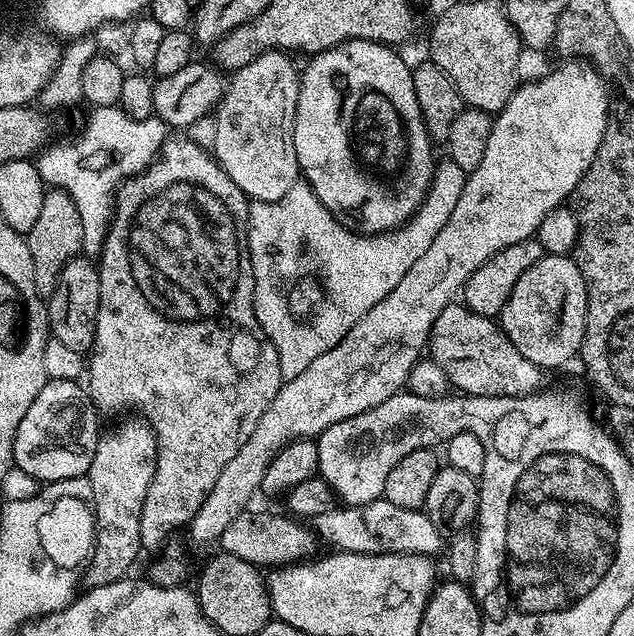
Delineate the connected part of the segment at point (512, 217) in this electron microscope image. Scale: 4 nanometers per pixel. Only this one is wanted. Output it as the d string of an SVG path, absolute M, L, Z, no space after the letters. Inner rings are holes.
M564 65L568 66L554 71L553 74L546 75L545 78L538 79L537 82L528 82L525 86L524 83L517 85L516 91L512 93L508 103L492 119L492 131L490 132L490 140L486 140L486 156L482 156L482 164L478 164L478 168L471 170L465 177L462 196L458 196L458 204L454 204L454 212L450 212L450 220L446 220L446 224L442 224L442 232L438 232L438 236L434 236L434 241L430 243L430 248L426 248L426 252L422 252L422 256L418 256L418 260L414 260L414 265L411 266L410 272L406 272L406 276L402 276L402 280L398 280L398 285L382 300L378 300L378 304L374 304L374 308L370 308L370 312L366 312L366 316L359 318L354 324L354 328L350 328L350 332L346 332L346 336L342 336L342 340L338 344L334 344L334 348L330 348L330 352L322 352L322 356L318 356L318 360L314 360L314 364L310 364L310 368L306 368L306 372L302 372L302 376L294 376L281 385L278 396L274 396L274 400L266 408L266 412L262 412L262 420L258 420L258 424L254 424L254 432L250 432L250 436L246 436L246 444L242 444L242 448L238 448L237 454L226 463L226 468L222 468L218 480L214 480L214 488L210 488L206 500L202 500L202 508L198 508L198 512L193 516L190 523L190 531L192 530L194 541L212 542L212 544L219 543L222 532L226 532L226 528L230 528L230 523L233 520L238 520L238 516L251 507L248 505L251 504L252 497L258 494L260 490L262 476L266 476L266 468L270 468L270 460L274 460L274 456L278 456L278 452L283 446L288 446L291 442L296 442L300 438L315 439L323 430L330 428L330 424L338 424L338 420L350 420L350 416L358 416L370 408L378 408L378 404L390 400L390 396L401 393L407 387L408 376L412 371L413 364L420 361L425 353L428 345L428 335L432 333L434 328L434 320L438 320L438 316L442 316L442 308L453 305L455 298L452 297L455 294L457 297L463 291L469 276L479 266L486 264L486 260L490 260L490 256L494 256L499 250L505 250L510 248L510 244L518 244L519 242L524 242L527 238L533 237L536 231L540 229L540 224L548 213L552 210L561 209L571 199L577 184L590 168L592 161L596 159L598 144L602 142L604 129L608 127L610 94L609 91L604 91L604 86L606 87L605 79L601 78L591 65Z

